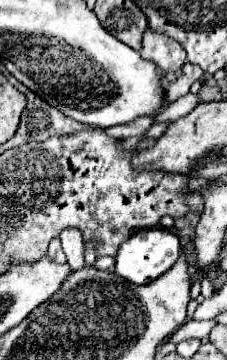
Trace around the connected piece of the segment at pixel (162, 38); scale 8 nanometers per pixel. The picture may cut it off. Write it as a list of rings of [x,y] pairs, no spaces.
[[[147,28],[143,34],[141,56],[145,60],[155,62],[157,68],[161,68],[163,72],[177,72],[185,64],[185,58],[187,58],[179,42],[151,28]]]

